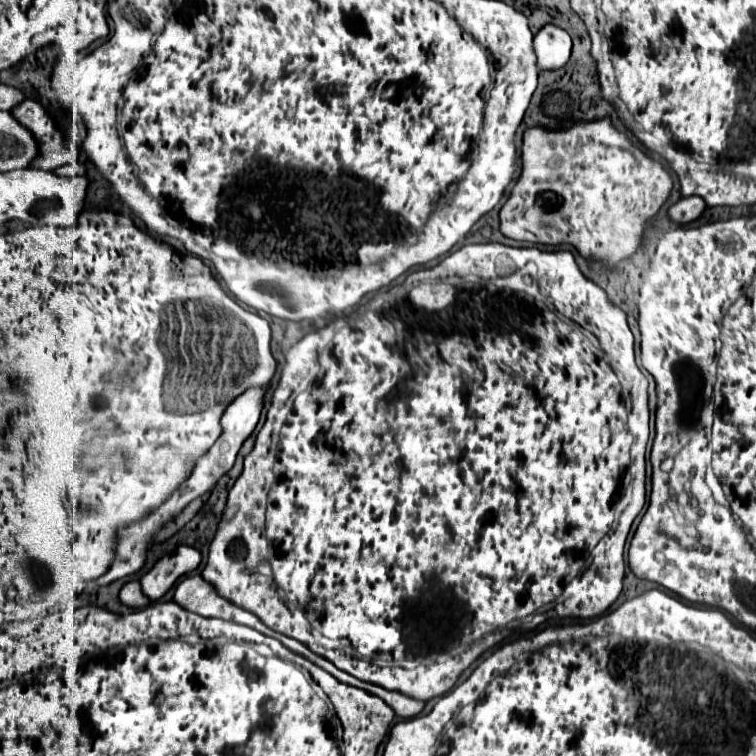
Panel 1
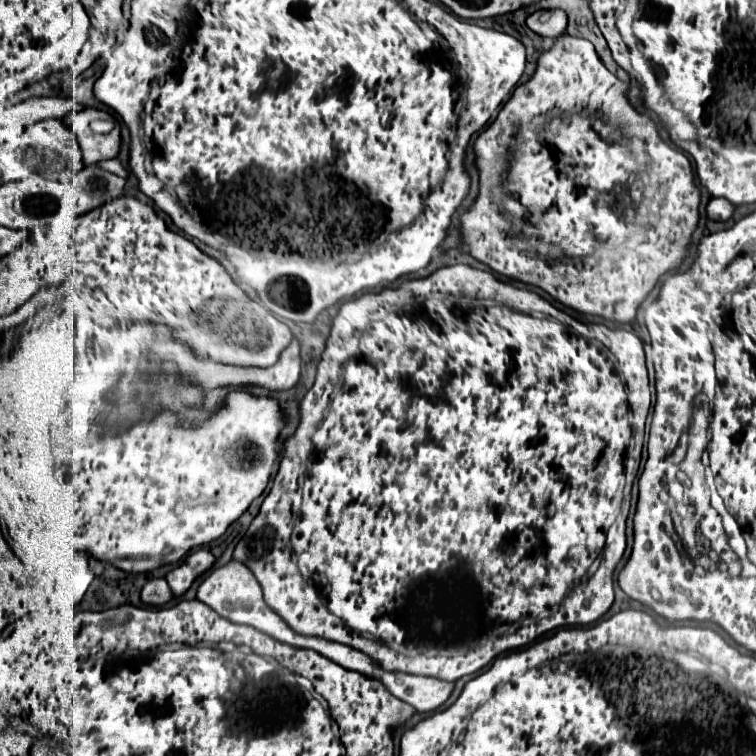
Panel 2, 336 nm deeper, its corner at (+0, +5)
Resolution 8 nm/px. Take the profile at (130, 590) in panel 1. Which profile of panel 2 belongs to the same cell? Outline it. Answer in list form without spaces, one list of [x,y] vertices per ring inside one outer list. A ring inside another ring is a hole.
[[[152,579],[142,589],[142,601],[146,605],[158,605],[160,607],[160,605],[166,605],[168,601],[172,601],[172,597],[174,597],[174,593],[168,587],[166,579]]]

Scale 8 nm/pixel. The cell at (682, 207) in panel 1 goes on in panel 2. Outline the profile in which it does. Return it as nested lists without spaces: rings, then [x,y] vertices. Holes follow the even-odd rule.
[[[710,199],[706,211],[708,217],[714,221],[728,221],[734,213],[734,205],[728,199]]]

